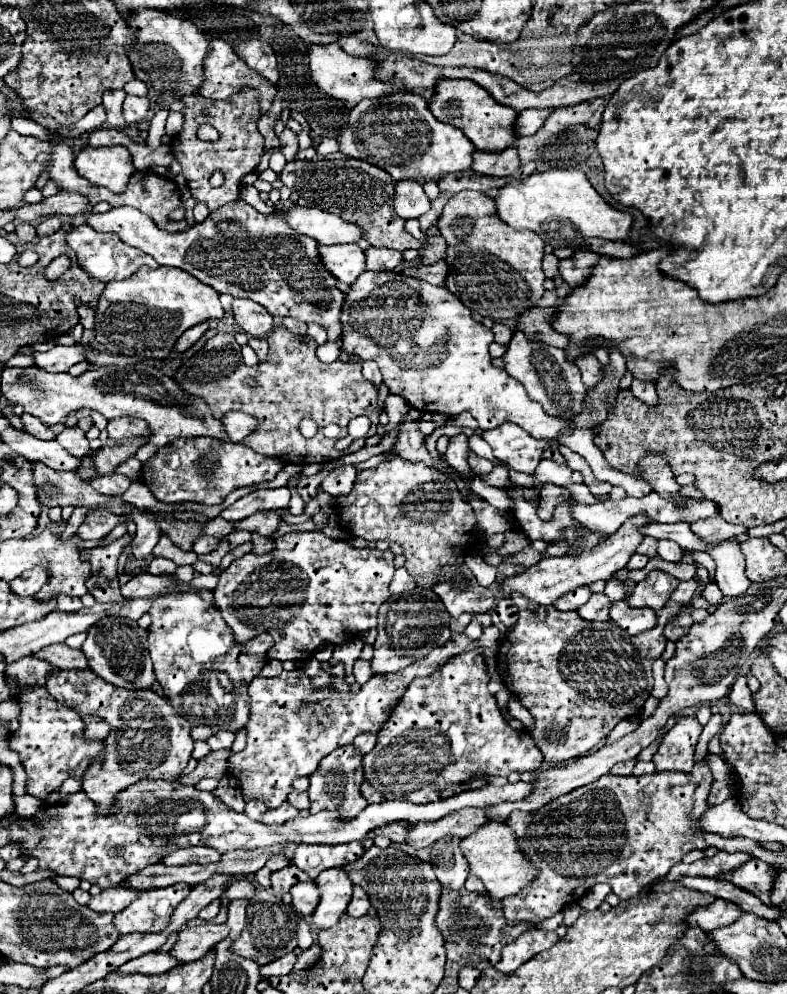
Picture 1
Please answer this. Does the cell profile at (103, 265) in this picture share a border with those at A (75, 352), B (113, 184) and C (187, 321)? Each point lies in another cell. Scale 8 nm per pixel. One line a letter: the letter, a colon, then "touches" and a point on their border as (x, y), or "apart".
A: apart
B: apart
C: touches (134, 273)

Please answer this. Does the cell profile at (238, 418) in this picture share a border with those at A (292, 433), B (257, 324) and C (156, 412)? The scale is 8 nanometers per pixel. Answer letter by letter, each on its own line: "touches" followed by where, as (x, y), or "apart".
A: touches (246, 414)
B: apart
C: touches (223, 428)

